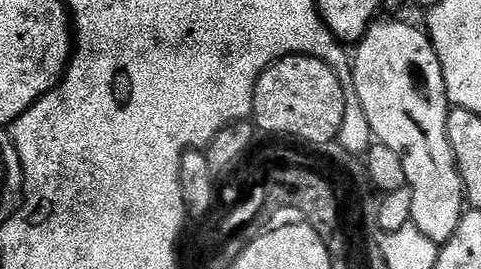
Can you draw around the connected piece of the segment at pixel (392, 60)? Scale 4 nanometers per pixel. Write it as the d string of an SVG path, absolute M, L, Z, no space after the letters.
M379 18L358 41L356 48L359 49L353 52L355 89L357 98L361 98L361 110L365 110L365 118L369 118L372 137L396 152L397 158L401 158L405 166L407 187L413 194L411 223L421 230L421 234L426 234L433 238L435 244L442 246L446 240L453 238L453 230L457 230L457 222L461 222L461 214L465 210L465 193L453 146L447 137L449 101L441 62L435 47L431 45L431 37L422 27L414 28L403 20Z

